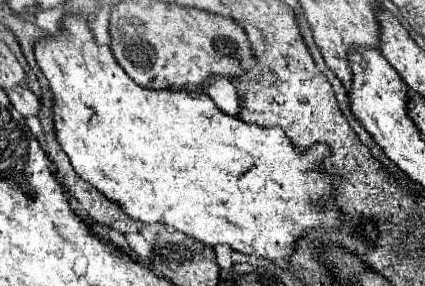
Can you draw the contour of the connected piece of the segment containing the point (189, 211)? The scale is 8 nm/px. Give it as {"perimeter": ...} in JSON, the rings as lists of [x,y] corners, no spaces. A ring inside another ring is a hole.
{"perimeter":[[[81,16],[63,18],[65,36],[35,44],[35,60],[55,96],[55,132],[75,172],[135,220],[169,224],[207,244],[227,244],[243,254],[267,258],[277,268],[289,268],[293,244],[303,230],[331,230],[343,218],[337,202],[337,174],[323,170],[331,148],[317,142],[299,150],[281,128],[261,128],[221,112],[201,90],[149,90],[133,82],[117,64],[111,48],[97,46]]]}

